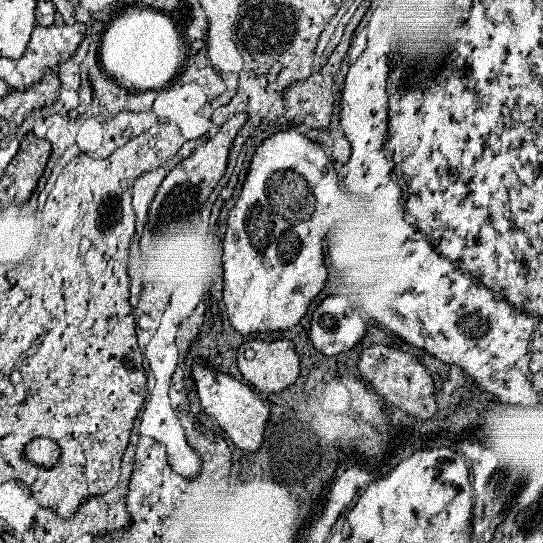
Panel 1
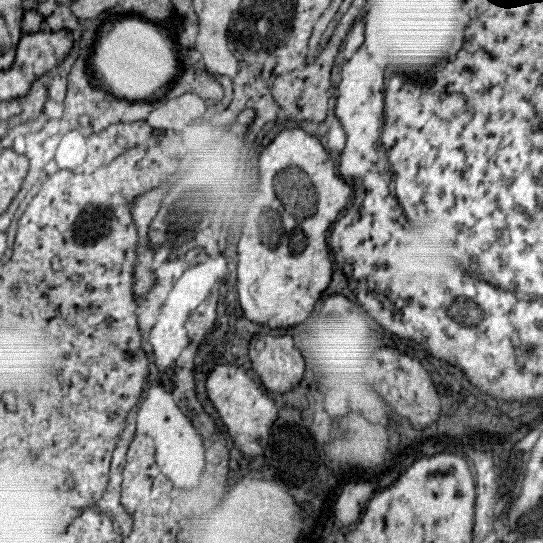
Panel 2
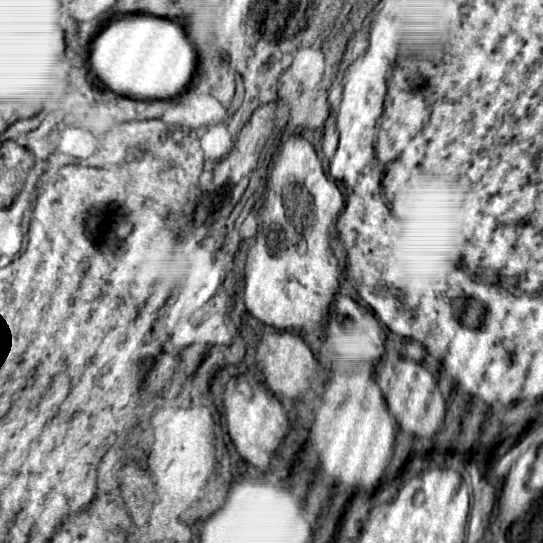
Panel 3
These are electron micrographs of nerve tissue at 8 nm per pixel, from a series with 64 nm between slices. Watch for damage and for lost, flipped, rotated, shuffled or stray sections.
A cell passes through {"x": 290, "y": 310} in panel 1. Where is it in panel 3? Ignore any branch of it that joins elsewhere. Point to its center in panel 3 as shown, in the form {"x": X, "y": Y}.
{"x": 289, "y": 290}

